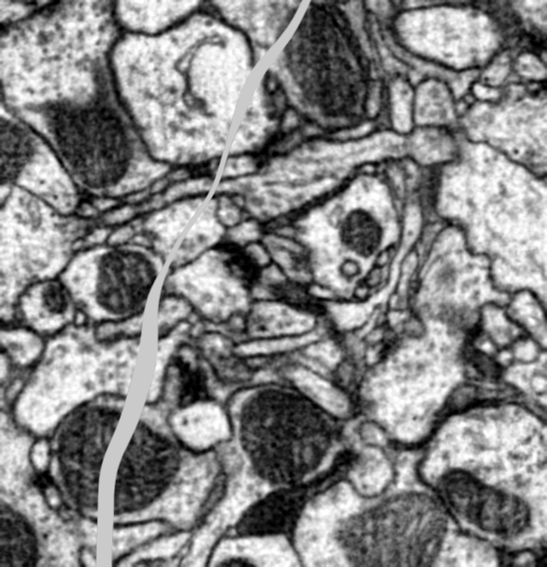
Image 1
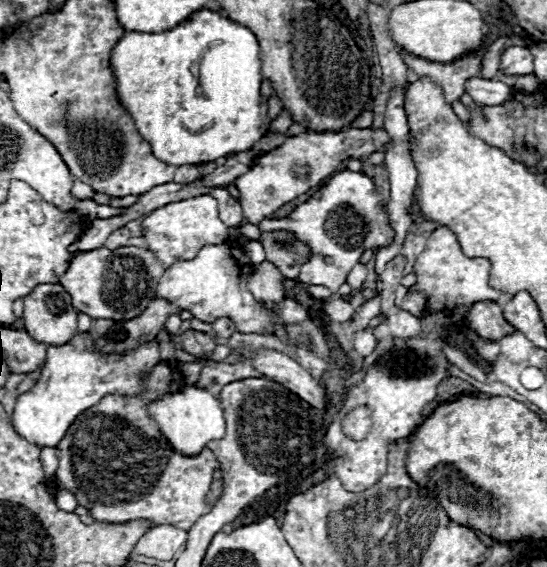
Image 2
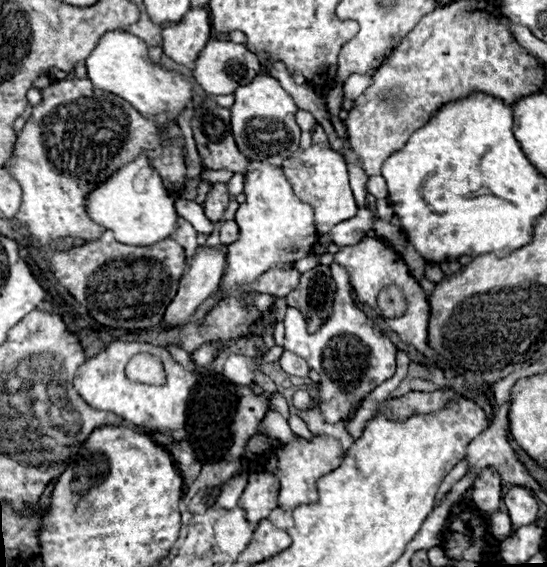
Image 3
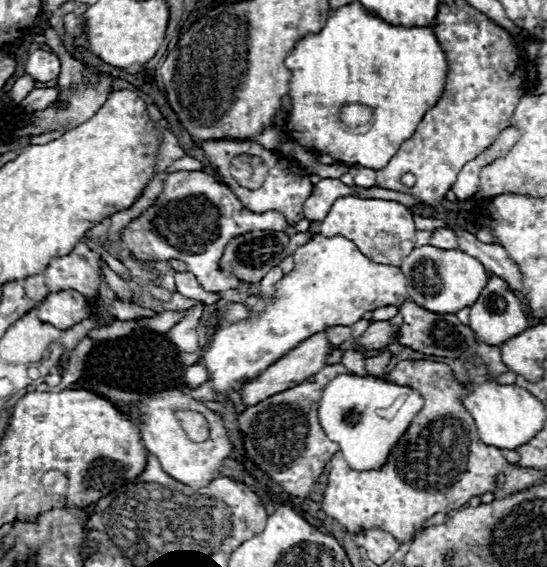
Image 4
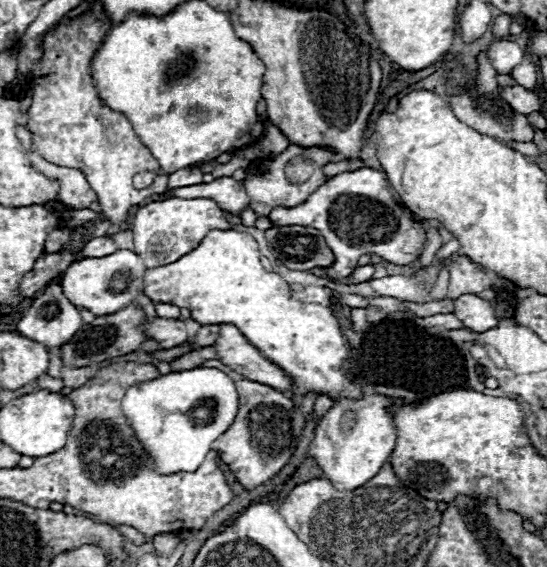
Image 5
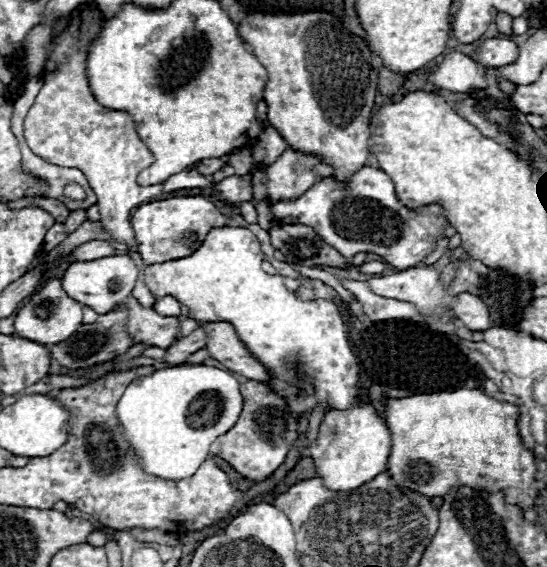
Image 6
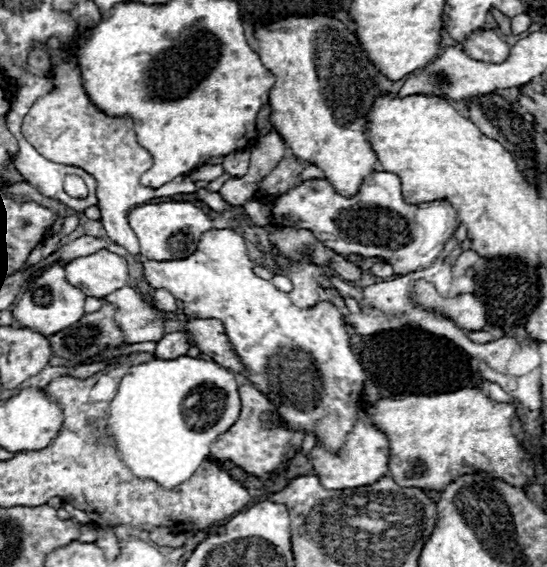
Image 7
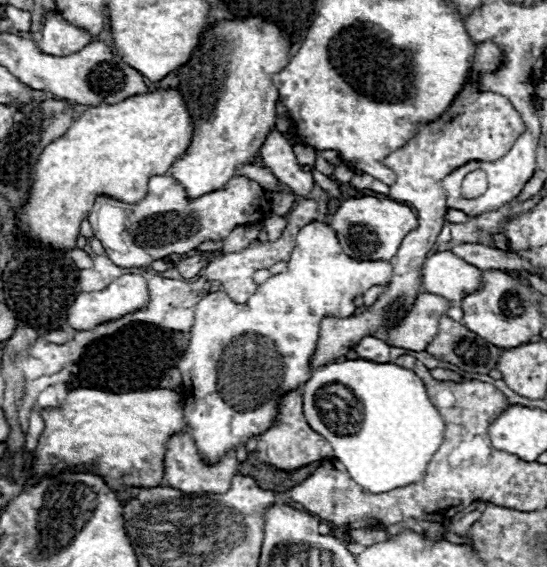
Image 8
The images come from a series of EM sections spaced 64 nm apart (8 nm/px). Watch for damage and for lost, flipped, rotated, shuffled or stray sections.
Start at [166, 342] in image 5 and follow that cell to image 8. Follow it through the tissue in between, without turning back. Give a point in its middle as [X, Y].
[419, 325]

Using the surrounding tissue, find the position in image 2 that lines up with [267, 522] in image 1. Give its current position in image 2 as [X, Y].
[261, 518]

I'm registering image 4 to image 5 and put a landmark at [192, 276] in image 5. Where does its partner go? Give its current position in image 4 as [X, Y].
[359, 277]

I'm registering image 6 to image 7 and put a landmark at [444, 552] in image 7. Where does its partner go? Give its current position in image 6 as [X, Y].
[439, 556]

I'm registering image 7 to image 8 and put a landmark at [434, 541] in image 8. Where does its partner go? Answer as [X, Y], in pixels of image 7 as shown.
[105, 539]

